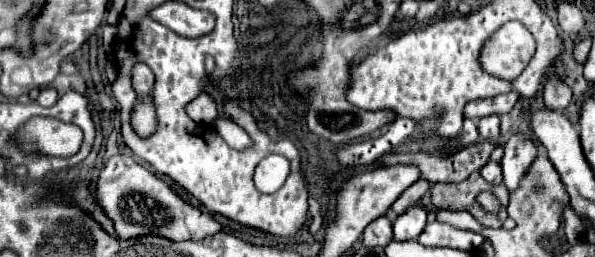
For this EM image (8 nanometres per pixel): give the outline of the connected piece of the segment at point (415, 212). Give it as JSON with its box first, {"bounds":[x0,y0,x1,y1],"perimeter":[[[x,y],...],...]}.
{"bounds":[393,206,427,240],"perimeter":[[[411,206],[403,214],[395,216],[393,220],[393,234],[395,240],[415,240],[417,234],[427,224],[427,212],[421,206]]]}

